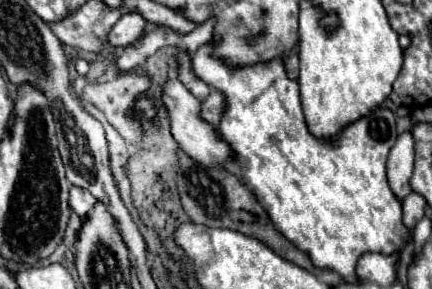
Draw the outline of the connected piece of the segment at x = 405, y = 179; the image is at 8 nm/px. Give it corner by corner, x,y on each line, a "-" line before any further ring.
404,132
392,146
386,164
388,184
398,200
404,200
412,192
410,170
414,170
414,138
410,138
410,132

